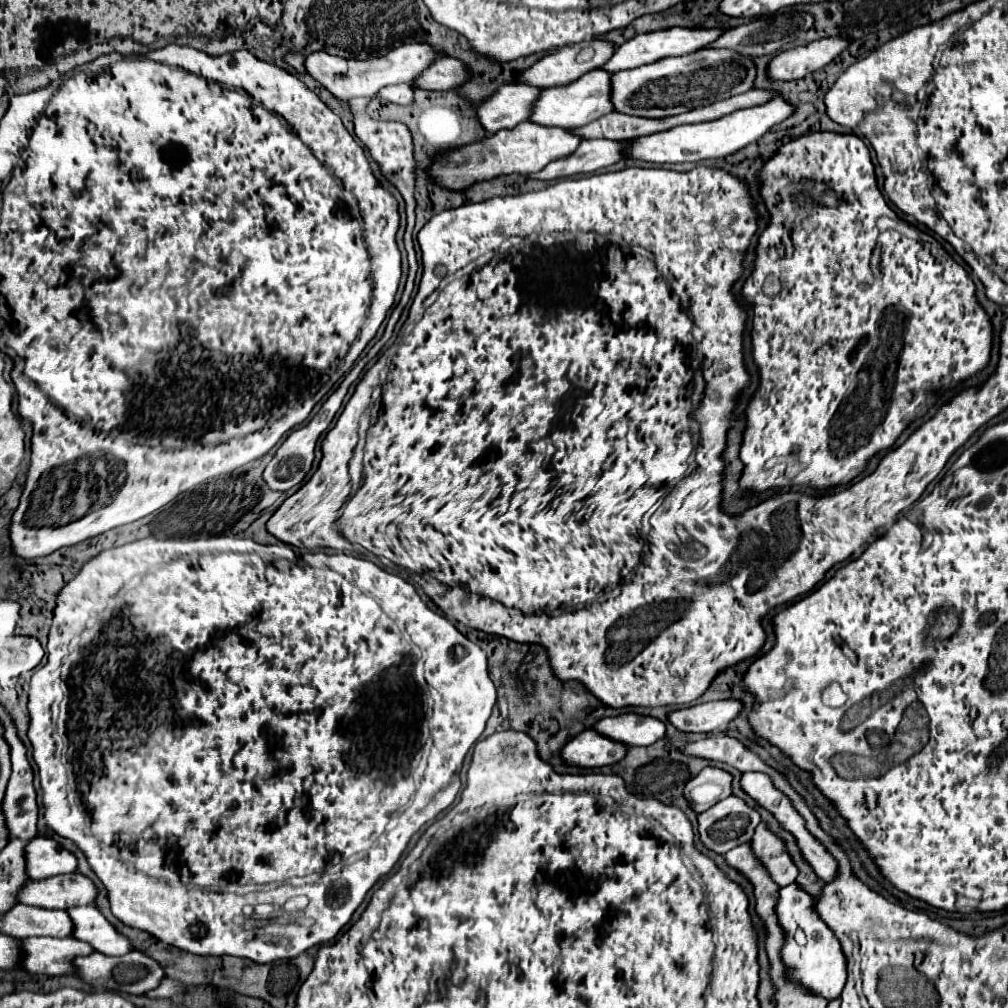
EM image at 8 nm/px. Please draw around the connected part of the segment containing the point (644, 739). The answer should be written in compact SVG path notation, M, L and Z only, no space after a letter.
M625 712L611 718L601 718L593 726L599 734L619 740L627 746L651 746L665 738L665 722L655 716L641 716L635 712Z

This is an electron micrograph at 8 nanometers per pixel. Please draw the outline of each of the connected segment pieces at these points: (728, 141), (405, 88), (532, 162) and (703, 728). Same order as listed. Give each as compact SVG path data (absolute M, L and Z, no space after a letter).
M773 98L761 106L737 110L733 114L727 114L727 116L711 120L711 122L685 124L685 126L675 126L665 132L641 136L631 144L631 148L627 150L627 156L637 158L637 160L655 162L655 164L699 162L699 160L709 160L709 158L723 158L723 156L729 156L753 142L757 142L773 126L785 122L793 112L795 112L795 104L791 104L785 98Z
M395 84L395 86L387 86L381 90L381 96L395 102L395 104L401 104L401 106L407 106L411 104L413 98L413 88L409 84Z
M523 122L523 124L515 126L513 130L501 130L493 136L485 138L479 144L467 144L463 148L455 148L455 150L443 154L437 160L437 164L431 166L429 174L441 186L447 186L451 190L463 190L463 188L469 188L477 180L491 180L501 174L539 172L551 160L565 158L571 152L575 152L575 148L579 146L581 140L583 140L581 136L575 136L567 128L545 128L543 124Z
M715 700L679 708L669 714L671 724L683 732L717 732L743 712L741 700Z

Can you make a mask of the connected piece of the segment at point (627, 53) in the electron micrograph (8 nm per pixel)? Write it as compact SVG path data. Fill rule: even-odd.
M675 26L663 32L647 32L647 34L639 34L631 40L627 40L625 44L621 44L615 54L611 56L611 60L603 66L603 70L607 72L619 72L619 70L629 70L629 68L637 68L641 64L651 64L659 58L665 56L683 56L683 54L691 54L695 50L701 50L705 46L709 46L711 42L715 42L725 30L723 28L683 28L683 26Z

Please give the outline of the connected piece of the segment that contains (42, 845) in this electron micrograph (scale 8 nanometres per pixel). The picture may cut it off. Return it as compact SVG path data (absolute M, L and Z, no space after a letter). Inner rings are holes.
M37 836L27 844L25 852L27 874L47 874L47 878L51 878L77 870L77 856L61 848L53 838Z

